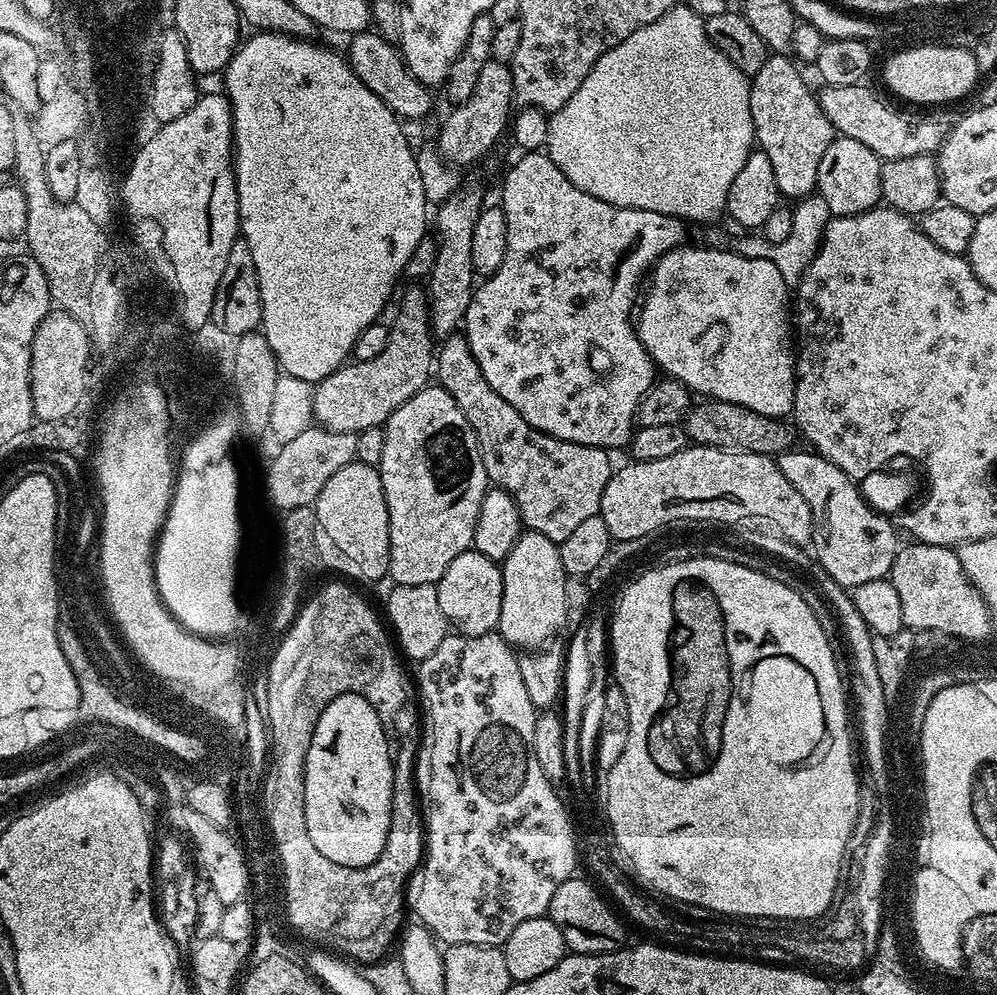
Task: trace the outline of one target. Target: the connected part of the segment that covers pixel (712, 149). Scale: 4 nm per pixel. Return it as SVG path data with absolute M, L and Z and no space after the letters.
M682 2L673 3L669 12L662 14L650 26L642 26L630 34L618 46L606 50L602 58L586 74L582 86L574 90L574 98L566 102L566 106L559 108L557 112L551 113L548 121L548 143L546 145L546 154L566 174L574 186L586 190L586 194L594 194L594 198L602 198L602 202L610 202L619 208L637 208L638 210L654 210L658 214L667 216L677 216L679 220L691 222L691 220L712 220L719 212L723 213L728 206L728 191L738 178L738 170L746 166L746 158L754 150L754 141L756 131L754 122L750 118L750 80L744 75L722 50L718 50L712 45L711 40L706 34L706 26L702 17L694 14Z

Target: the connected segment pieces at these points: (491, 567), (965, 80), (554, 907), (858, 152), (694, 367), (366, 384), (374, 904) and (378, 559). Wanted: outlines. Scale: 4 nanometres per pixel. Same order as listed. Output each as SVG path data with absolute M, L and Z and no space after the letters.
M475 550L458 554L458 558L446 566L446 574L442 574L440 583L436 585L438 602L449 625L459 635L481 636L499 625L504 589L500 570L501 565L497 561L486 558L486 554Z
M931 46L924 51L908 52L907 55L896 50L884 64L884 80L889 90L897 92L904 100L913 100L916 106L960 100L975 86L976 76L980 75L973 55L950 46Z
M573 878L562 882L562 886L554 890L554 898L550 898L546 915L554 922L554 926L558 926L558 930L562 930L564 946L569 953L593 956L603 952L616 952L619 948L625 947L627 941L624 940L628 936L627 930L624 929L625 921L607 899L604 901L600 897L601 889L591 879L588 880Z
M837 135L826 146L826 154L822 154L822 163L818 166L816 192L823 198L832 216L853 216L877 207L881 203L880 166L881 159L862 142L854 142L854 138Z
M681 246L670 250L656 261L650 272L650 283L638 304L634 316L636 333L642 346L650 354L652 363L665 377L685 384L689 393L701 392L701 397L722 402L734 402L746 406L754 414L771 418L788 418L794 406L794 386L796 385L796 357L794 355L794 328L790 323L790 285L782 278L782 270L775 259L767 260L764 256L739 256L736 252L727 252L724 248L688 248Z
M421 285L407 286L400 298L394 322L389 325L386 347L381 354L376 358L341 365L338 371L315 385L312 413L321 427L355 433L383 427L395 409L429 385L436 353L431 304L427 291Z
M306 814L300 816L300 836L284 836L281 843L281 851L284 863L288 868L288 882L291 889L291 906L293 919L291 927L305 936L305 941L315 942L320 945L324 940L352 940L352 936L368 936L376 924L382 925L391 921L395 912L405 907L406 889L413 872L420 867L426 848L408 848L408 836L392 836L392 840L386 838L386 846L382 854L375 862L368 866L368 880L360 880L364 876L361 868L350 866L338 866L338 862L330 862L330 858L324 860L326 854L320 853L310 838L310 830L306 830Z
M353 462L342 466L342 470L322 486L314 509L331 541L354 562L359 579L380 580L388 576L390 518L377 465Z

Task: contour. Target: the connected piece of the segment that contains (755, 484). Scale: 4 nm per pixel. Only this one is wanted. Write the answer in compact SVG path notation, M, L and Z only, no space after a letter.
M689 446L670 458L658 458L658 462L628 462L625 468L617 467L612 473L606 490L602 490L600 517L606 522L613 541L639 538L642 534L657 533L660 527L674 525L675 520L718 520L722 524L739 525L742 518L764 519L780 536L800 549L812 543L814 522L806 498L794 490L794 486L782 474L771 455L754 452L727 452L721 448Z

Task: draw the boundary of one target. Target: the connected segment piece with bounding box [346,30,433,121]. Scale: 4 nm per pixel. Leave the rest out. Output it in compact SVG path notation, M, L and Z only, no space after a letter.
M374 30L357 32L349 40L352 41L348 44L346 59L352 65L354 74L366 87L374 90L382 102L386 102L391 112L408 121L420 120L431 110L433 89L414 78L414 74L404 64L403 56L393 45L386 43Z

